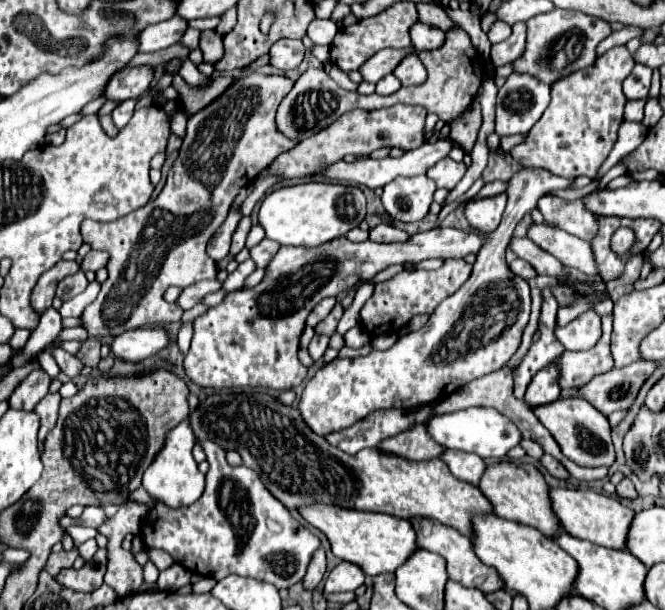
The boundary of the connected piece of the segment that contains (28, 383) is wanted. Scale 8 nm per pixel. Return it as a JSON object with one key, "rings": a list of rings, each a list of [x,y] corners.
{"rings":[[[40,368],[32,370],[12,392],[10,396],[10,408],[20,408],[20,410],[34,410],[34,406],[48,394],[52,378]]]}

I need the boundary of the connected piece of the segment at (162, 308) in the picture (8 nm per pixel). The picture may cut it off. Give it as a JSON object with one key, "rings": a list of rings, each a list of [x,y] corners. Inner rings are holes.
{"rings":[[[250,72],[232,82],[232,86],[220,94],[210,106],[188,118],[186,136],[182,140],[176,162],[168,172],[168,180],[156,200],[150,200],[146,206],[122,216],[114,222],[82,222],[82,238],[90,244],[92,250],[108,252],[108,280],[102,284],[98,298],[84,310],[82,320],[90,336],[108,338],[122,334],[126,330],[136,330],[142,326],[168,326],[182,318],[182,310],[174,304],[168,304],[162,294],[168,286],[190,286],[200,280],[216,278],[216,262],[206,254],[206,242],[226,220],[228,208],[242,186],[252,184],[258,174],[282,152],[294,148],[296,142],[284,138],[276,130],[276,108],[280,100],[292,90],[294,80],[280,74],[258,74]]]}

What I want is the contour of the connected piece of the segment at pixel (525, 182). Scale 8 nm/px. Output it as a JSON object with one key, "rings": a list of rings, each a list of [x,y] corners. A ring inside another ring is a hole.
{"rings":[[[522,166],[508,182],[508,190],[506,190],[508,206],[504,210],[500,226],[494,232],[482,236],[484,244],[482,244],[482,250],[478,252],[470,278],[458,288],[458,292],[454,292],[450,298],[446,298],[442,304],[438,304],[438,310],[432,312],[426,326],[422,326],[418,332],[410,332],[410,334],[398,338],[398,342],[388,350],[370,352],[368,356],[352,358],[352,360],[336,358],[314,374],[314,378],[306,384],[302,398],[298,402],[298,410],[304,418],[304,422],[310,426],[310,430],[326,436],[330,432],[338,432],[346,426],[352,426],[354,422],[358,422],[372,410],[386,410],[386,408],[410,410],[414,406],[436,402],[438,398],[446,398],[454,390],[460,390],[462,386],[466,386],[466,382],[502,368],[512,358],[512,354],[518,350],[520,336],[522,336],[522,332],[528,324],[528,316],[530,316],[530,286],[526,280],[522,280],[510,272],[510,268],[506,266],[506,260],[504,260],[504,250],[514,232],[514,226],[518,224],[518,220],[524,214],[528,214],[532,208],[536,208],[538,198],[542,194],[546,194],[548,190],[562,190],[566,186],[568,186],[566,178],[548,174],[548,170],[530,170],[528,166]]]}

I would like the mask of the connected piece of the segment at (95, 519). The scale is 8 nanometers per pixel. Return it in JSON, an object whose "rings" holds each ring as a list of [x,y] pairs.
{"rings":[[[86,506],[84,514],[80,518],[70,518],[70,516],[62,516],[62,528],[70,528],[70,526],[92,526],[98,528],[102,522],[106,520],[106,514],[102,512],[100,506]]]}

